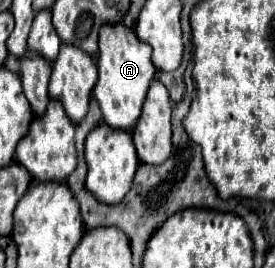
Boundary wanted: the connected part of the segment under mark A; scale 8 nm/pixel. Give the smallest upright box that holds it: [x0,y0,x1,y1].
[94,23,156,131]

